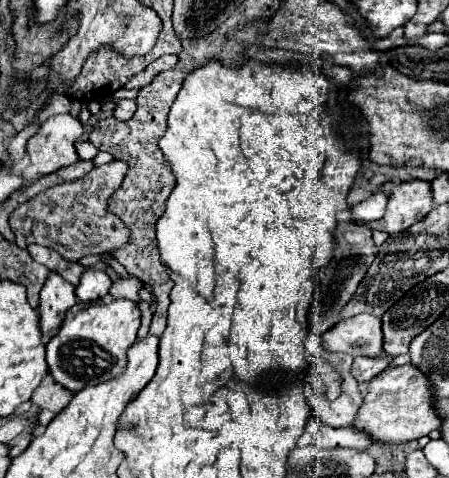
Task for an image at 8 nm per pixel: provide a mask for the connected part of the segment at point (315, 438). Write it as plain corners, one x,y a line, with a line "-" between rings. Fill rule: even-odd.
309,415
307,428
303,436
299,438
299,446
321,446
321,448
355,448
365,450
373,440
365,432
357,432
353,428
329,428
327,424
321,424
317,416

